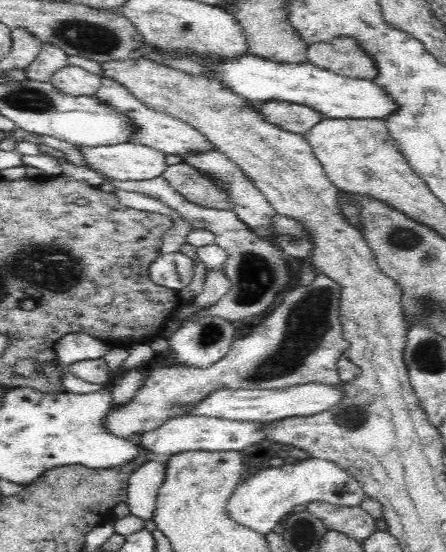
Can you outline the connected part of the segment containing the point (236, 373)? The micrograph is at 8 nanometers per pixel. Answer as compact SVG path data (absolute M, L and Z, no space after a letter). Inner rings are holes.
M318 274L310 286L299 286L282 296L282 303L262 323L245 337L234 340L228 354L208 368L170 366L150 370L148 378L130 402L112 407L105 418L105 429L118 438L133 440L136 434L154 430L171 418L188 415L187 412L212 391L230 389L280 389L298 384L340 384L337 362L348 350L340 323L340 285L323 274Z

